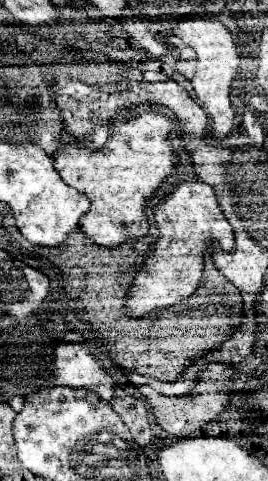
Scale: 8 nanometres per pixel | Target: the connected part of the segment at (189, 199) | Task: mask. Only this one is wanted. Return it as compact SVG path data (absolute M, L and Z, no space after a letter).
M181 182L167 200L155 208L155 222L159 226L159 238L129 292L125 304L129 316L147 316L189 298L201 284L205 250L213 248L215 242L219 242L225 252L235 250L233 228L219 208L215 190L205 182Z

